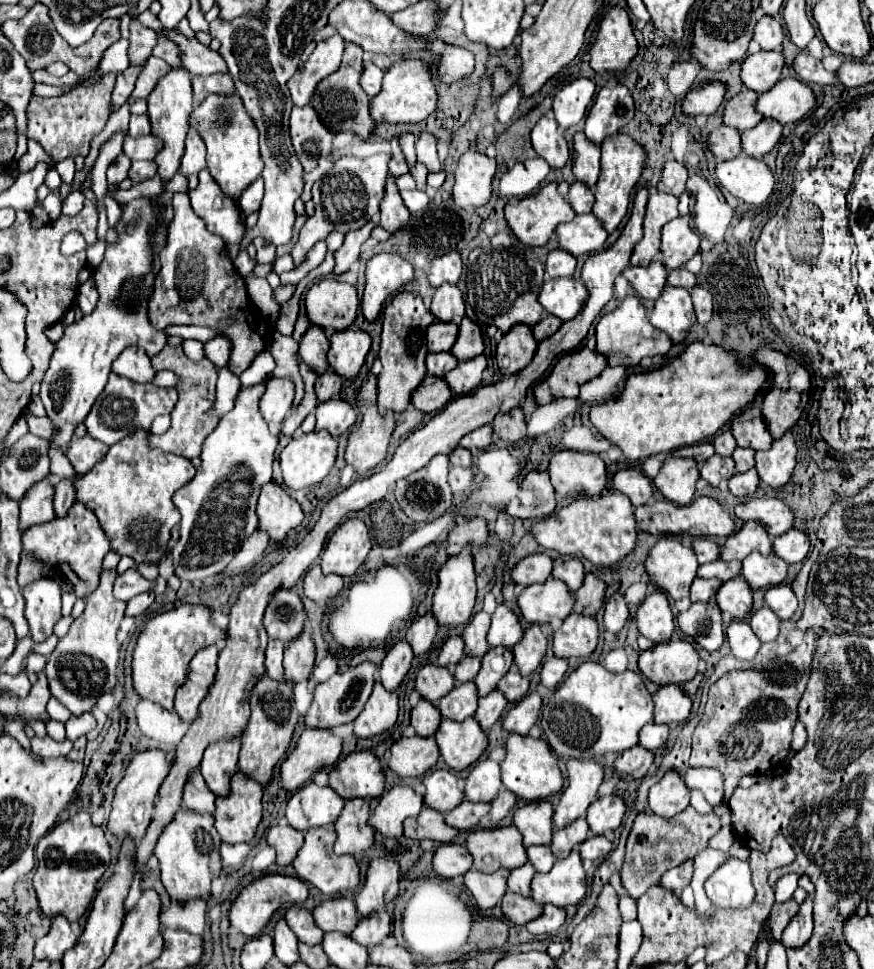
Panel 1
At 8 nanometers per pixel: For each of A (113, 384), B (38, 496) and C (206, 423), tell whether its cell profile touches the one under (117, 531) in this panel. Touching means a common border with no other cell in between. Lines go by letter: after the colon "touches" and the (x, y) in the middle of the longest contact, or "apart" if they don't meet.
A: touches (128, 436)
B: apart
C: touches (164, 451)

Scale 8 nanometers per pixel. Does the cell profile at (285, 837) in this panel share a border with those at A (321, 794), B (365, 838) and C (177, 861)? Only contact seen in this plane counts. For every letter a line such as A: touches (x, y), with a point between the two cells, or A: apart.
A: touches (293, 827)
B: apart
C: apart

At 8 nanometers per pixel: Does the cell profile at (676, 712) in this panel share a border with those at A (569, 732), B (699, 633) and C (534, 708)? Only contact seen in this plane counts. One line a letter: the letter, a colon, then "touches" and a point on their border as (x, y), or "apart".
A: touches (653, 707)
B: apart
C: apart

